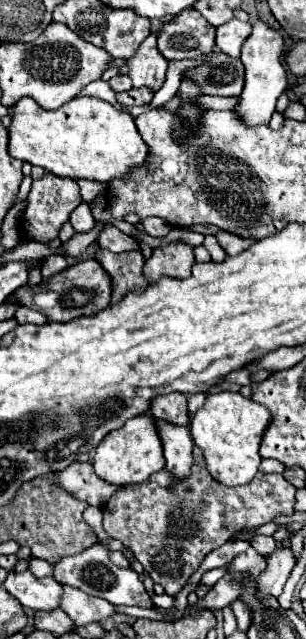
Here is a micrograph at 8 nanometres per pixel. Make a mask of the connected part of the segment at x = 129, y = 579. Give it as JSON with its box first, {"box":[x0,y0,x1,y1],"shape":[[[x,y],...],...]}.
{"box":[53,543,153,609],"shape":[[[95,543],[93,547],[85,549],[79,555],[63,557],[59,563],[55,563],[55,575],[53,577],[57,581],[61,581],[63,585],[83,589],[85,593],[95,595],[95,597],[103,597],[113,605],[137,605],[137,607],[153,609],[151,595],[145,591],[145,585],[143,585],[141,577],[131,567],[123,569],[123,567],[117,567],[115,563],[111,563],[109,561],[109,551],[101,543]]]}

